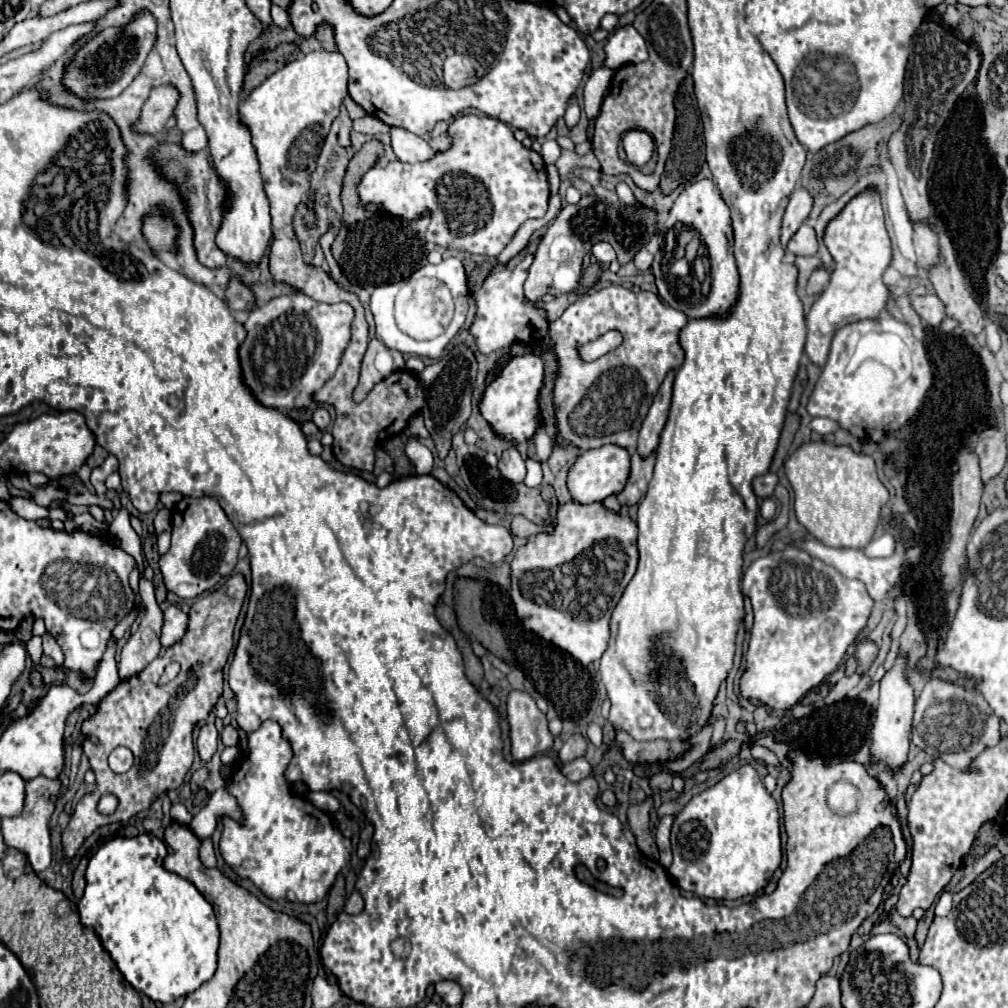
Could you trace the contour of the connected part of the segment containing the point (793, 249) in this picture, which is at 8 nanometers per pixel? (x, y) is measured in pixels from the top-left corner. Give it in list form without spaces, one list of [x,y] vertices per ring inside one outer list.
[[[802,225],[796,235],[790,239],[788,243],[788,251],[794,255],[802,255],[802,257],[810,257],[818,253],[818,241],[816,241],[816,233],[812,227]]]

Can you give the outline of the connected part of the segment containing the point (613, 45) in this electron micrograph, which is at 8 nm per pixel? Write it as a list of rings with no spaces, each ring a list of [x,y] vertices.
[[[616,27],[604,45],[604,67],[618,69],[628,63],[642,63],[648,59],[644,37],[632,27]]]

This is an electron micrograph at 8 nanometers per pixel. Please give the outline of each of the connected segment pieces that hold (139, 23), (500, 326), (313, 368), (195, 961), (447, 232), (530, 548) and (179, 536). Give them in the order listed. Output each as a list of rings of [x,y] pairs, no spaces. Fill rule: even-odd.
[[[140,11],[126,25],[104,27],[98,35],[88,39],[72,57],[72,61],[64,67],[62,85],[76,95],[78,99],[114,99],[120,95],[140,73],[148,53],[156,43],[156,19],[152,19],[150,11]]]
[[[532,255],[524,257],[514,269],[508,269],[508,267],[498,269],[490,277],[486,277],[482,287],[474,293],[476,303],[478,303],[478,313],[476,313],[476,319],[470,327],[470,331],[476,337],[478,349],[482,353],[502,349],[502,347],[514,343],[514,339],[524,341],[524,343],[532,343],[534,339],[548,335],[546,311],[542,307],[538,307],[536,303],[526,301],[526,297],[522,293],[522,285],[526,281],[526,273],[528,273],[530,263],[532,263]]]
[[[288,293],[250,311],[244,323],[248,337],[240,345],[244,383],[254,397],[278,411],[312,403],[312,393],[334,377],[344,349],[350,345],[354,307],[348,303],[320,303],[304,293]]]
[[[144,833],[132,839],[116,837],[104,843],[90,859],[86,869],[86,891],[78,903],[80,921],[100,935],[104,949],[114,959],[124,979],[146,993],[152,1001],[172,1003],[178,997],[196,991],[216,971],[218,925],[212,905],[188,879],[164,869],[166,845],[158,837]]]
[[[474,113],[456,117],[448,133],[452,137],[452,143],[446,151],[438,151],[432,159],[424,163],[400,163],[390,161],[386,167],[372,167],[368,169],[360,183],[356,185],[356,193],[360,199],[360,205],[376,203],[382,205],[388,213],[402,217],[406,221],[418,219],[424,213],[430,213],[430,227],[426,231],[426,241],[436,243],[444,249],[456,249],[466,251],[472,255],[486,255],[490,259],[496,259],[502,249],[512,241],[514,233],[522,227],[526,219],[532,217],[544,217],[548,209],[548,175],[542,165],[542,169],[536,169],[534,163],[534,151],[524,147],[516,137],[514,131],[492,117],[480,117]]]
[[[570,501],[570,503],[564,503],[558,507],[558,515],[556,515],[556,525],[550,533],[538,533],[536,537],[528,539],[524,543],[524,547],[520,547],[510,563],[510,569],[512,569],[512,587],[510,587],[510,599],[514,603],[514,611],[516,611],[516,617],[522,621],[522,627],[528,635],[532,637],[538,637],[540,641],[544,643],[550,643],[566,653],[570,653],[574,659],[578,659],[582,665],[588,665],[596,659],[600,659],[608,647],[608,635],[610,635],[610,617],[612,617],[612,611],[616,607],[616,603],[620,601],[620,595],[624,593],[626,585],[630,583],[630,579],[634,577],[636,573],[636,563],[638,563],[638,549],[636,549],[636,533],[638,533],[638,527],[636,527],[636,521],[630,519],[628,515],[622,515],[622,513],[616,513],[616,511],[610,511],[606,509],[602,503],[588,503],[588,505],[582,505],[582,503],[576,503],[576,501]]]
[[[184,497],[174,507],[170,551],[160,557],[160,569],[168,591],[176,593],[182,599],[194,599],[204,591],[212,589],[236,567],[236,555],[240,545],[240,533],[230,523],[216,499]]]

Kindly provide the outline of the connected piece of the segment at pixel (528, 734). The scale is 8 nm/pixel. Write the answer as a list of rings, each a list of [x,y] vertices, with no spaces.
[[[510,691],[506,707],[514,761],[530,759],[552,747],[546,715],[536,707],[534,699],[526,691]]]

